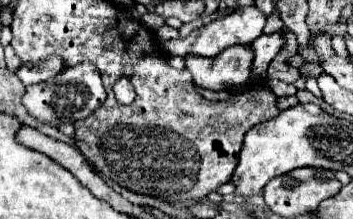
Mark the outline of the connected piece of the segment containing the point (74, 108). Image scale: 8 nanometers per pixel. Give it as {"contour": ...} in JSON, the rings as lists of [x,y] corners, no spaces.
{"contour":[[[82,62],[78,66],[64,68],[62,72],[58,72],[54,78],[46,82],[28,86],[26,94],[22,96],[22,106],[38,122],[60,126],[60,124],[74,124],[78,120],[88,118],[104,100],[106,100],[106,92],[96,66],[90,62]]]}

